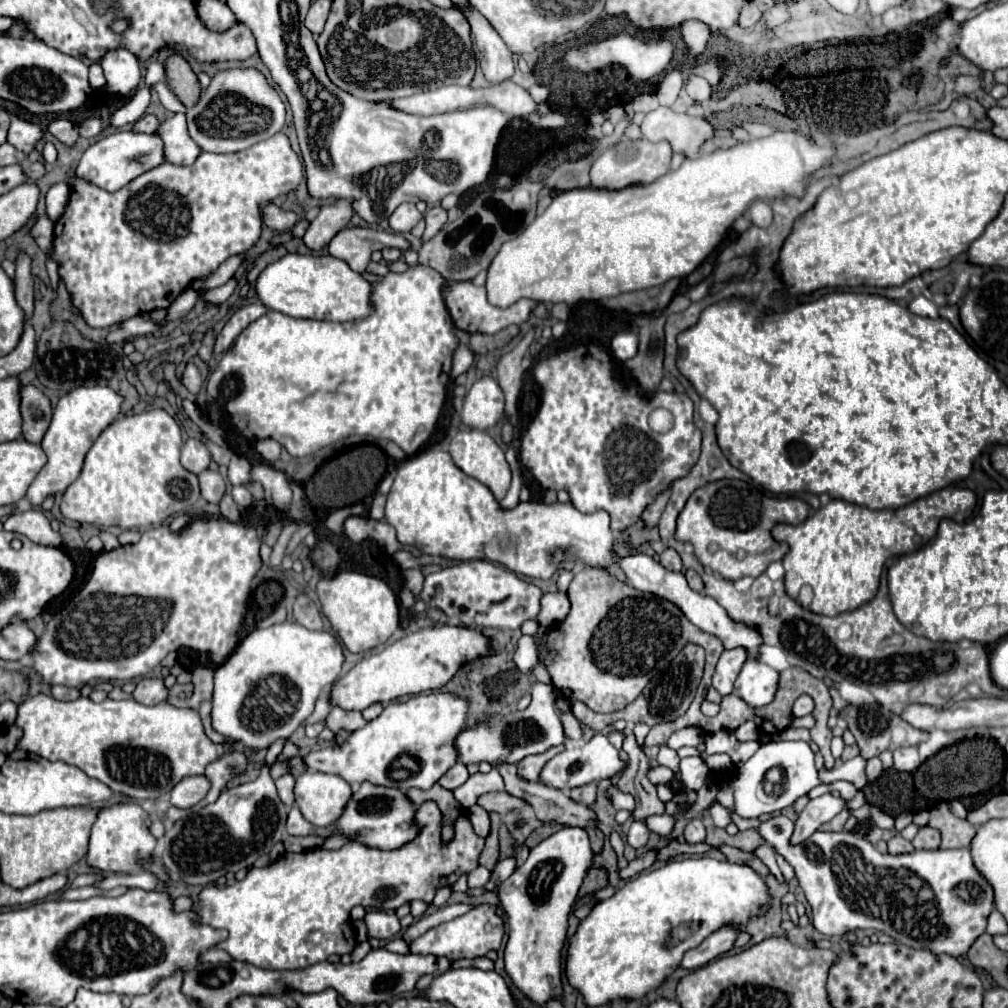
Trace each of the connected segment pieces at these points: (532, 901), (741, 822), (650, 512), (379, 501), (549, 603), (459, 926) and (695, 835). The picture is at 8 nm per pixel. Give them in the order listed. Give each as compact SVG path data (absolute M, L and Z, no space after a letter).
M564 827L538 843L530 851L528 861L498 887L500 905L506 907L508 913L504 967L514 987L534 1005L546 1005L550 999L560 999L564 993L560 953L566 941L568 915L592 857L588 833L578 827Z
M735 811L732 813L732 822L738 827L740 831L748 829L757 829L761 821L759 819L744 819L737 815Z
M670 489L668 491L664 491L646 511L644 511L644 515L642 515L642 523L644 523L644 527L656 527L658 525L658 521L660 521L660 515L662 515L662 511L664 511L664 507L666 507L666 503L668 503L668 497L670 497Z
M376 495L374 501L372 501L372 509L370 509L370 519L382 519L384 517L384 503L386 503L386 497L384 495Z
M544 593L538 613L538 623L546 629L554 627L558 621L562 621L570 611L570 601L564 593Z
M478 905L474 909L470 909L468 913L442 923L434 929L430 929L428 933L424 933L422 937L418 937L416 941L410 943L410 951L414 955L436 955L436 957L446 957L450 961L456 959L474 959L474 957L482 957L488 951L498 951L502 945L502 937L504 937L504 921L496 915L496 907L494 905Z
M692 819L686 827L684 827L684 837L688 843L702 843L706 837L706 827L702 823L702 819Z

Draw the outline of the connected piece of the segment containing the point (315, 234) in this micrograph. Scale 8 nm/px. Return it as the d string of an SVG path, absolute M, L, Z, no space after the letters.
M336 199L336 203L324 205L320 215L310 223L304 235L304 243L312 251L320 251L324 245L328 245L330 239L350 223L354 215L352 203L354 199Z

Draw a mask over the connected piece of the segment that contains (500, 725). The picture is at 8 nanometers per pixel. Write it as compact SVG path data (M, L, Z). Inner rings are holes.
M536 681L532 687L532 703L524 711L514 711L514 715L504 717L502 721L492 721L490 725L480 725L478 729L464 729L456 737L456 749L458 757L464 763L480 763L488 761L492 765L500 763L518 763L528 755L536 755L542 751L548 751L550 747L566 743L564 727L558 715L558 709L554 705L556 701L556 689L552 685Z

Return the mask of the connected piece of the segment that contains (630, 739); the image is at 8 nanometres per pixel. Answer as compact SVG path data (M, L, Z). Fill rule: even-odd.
M634 733L626 735L624 751L628 753L628 769L620 775L616 787L622 793L630 793L636 799L636 807L632 811L634 819L646 819L648 815L662 815L664 803L656 795L656 787L648 779L648 757L642 747L636 743Z

